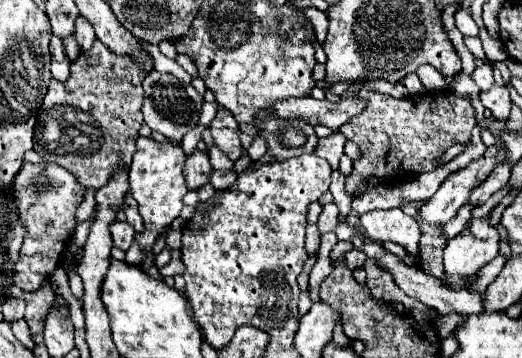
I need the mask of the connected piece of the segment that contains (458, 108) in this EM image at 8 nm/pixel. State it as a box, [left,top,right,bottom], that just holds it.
[340,90,476,198]

